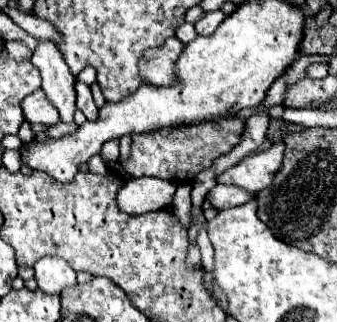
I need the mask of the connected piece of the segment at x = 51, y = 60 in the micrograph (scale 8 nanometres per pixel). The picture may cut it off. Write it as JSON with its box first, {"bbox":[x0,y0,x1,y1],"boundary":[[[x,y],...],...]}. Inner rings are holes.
{"bbox":[30,40,76,124],"boundary":[[[40,40],[30,60],[40,70],[42,90],[46,92],[50,102],[58,108],[60,120],[66,124],[74,122],[74,110],[76,110],[74,82],[76,78],[66,66],[58,46],[50,40]]]}

